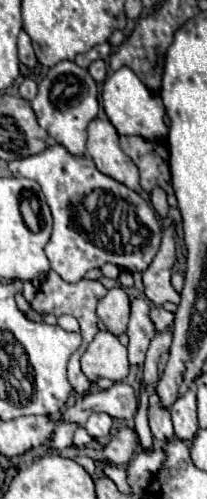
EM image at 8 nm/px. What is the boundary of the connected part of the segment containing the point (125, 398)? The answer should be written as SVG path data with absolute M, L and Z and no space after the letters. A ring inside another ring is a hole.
M114 383L106 391L86 393L74 405L66 407L60 415L60 421L84 425L84 421L96 411L104 411L116 419L132 419L136 409L138 409L138 399L134 395L134 389L126 383Z

